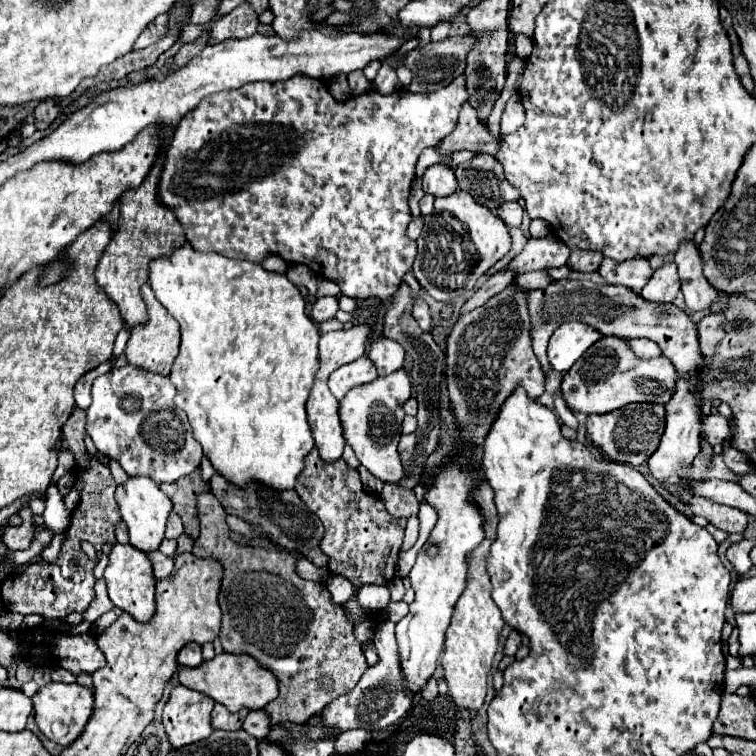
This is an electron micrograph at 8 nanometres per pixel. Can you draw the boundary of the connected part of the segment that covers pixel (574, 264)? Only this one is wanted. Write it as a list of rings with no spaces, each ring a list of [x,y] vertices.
[[[578,249],[578,251],[572,251],[570,253],[570,259],[568,259],[566,265],[572,271],[590,273],[590,271],[596,271],[600,267],[600,261],[602,261],[600,253],[580,253],[580,249]]]

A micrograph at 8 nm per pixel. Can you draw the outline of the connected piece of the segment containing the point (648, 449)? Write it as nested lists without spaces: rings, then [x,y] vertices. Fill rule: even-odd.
[[[652,403],[628,405],[606,415],[588,415],[586,431],[608,459],[638,467],[648,461],[652,451],[656,451],[656,445],[660,443],[660,437],[664,433],[664,417],[666,417],[664,405]]]

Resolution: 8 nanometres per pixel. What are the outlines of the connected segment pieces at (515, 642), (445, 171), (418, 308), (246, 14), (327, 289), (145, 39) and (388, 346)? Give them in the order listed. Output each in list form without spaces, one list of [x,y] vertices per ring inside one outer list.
[[[512,631],[512,633],[508,635],[506,643],[504,643],[504,655],[516,655],[516,651],[518,651],[518,647],[520,647],[520,645],[522,645],[520,635],[518,635],[516,631]]]
[[[432,165],[422,177],[422,191],[434,197],[448,197],[456,193],[456,177],[446,165]]]
[[[418,297],[414,301],[414,305],[412,305],[412,317],[418,321],[418,325],[420,325],[422,331],[430,331],[430,309],[424,303],[424,299]]]
[[[242,3],[214,23],[210,31],[210,43],[220,43],[230,37],[250,37],[252,33],[256,33],[256,27],[258,13],[252,9],[250,3]]]
[[[319,277],[317,282],[318,291],[316,291],[316,297],[324,296],[336,296],[340,295],[340,289],[325,277]]]
[[[164,13],[160,17],[156,17],[156,21],[148,23],[148,27],[144,29],[144,33],[140,33],[140,37],[136,39],[132,49],[144,49],[144,47],[160,41],[160,37],[166,33],[166,21],[168,21],[168,15]]]
[[[382,337],[370,345],[368,357],[374,361],[374,365],[378,367],[378,375],[382,377],[382,375],[390,375],[402,367],[404,349],[400,349],[400,345],[396,341]]]

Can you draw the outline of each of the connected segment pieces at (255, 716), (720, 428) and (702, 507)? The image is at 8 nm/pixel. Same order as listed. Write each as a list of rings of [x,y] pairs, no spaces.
[[[250,711],[248,717],[244,719],[244,725],[242,729],[250,735],[250,737],[256,737],[258,741],[268,737],[268,717],[264,717],[264,711]]]
[[[720,413],[716,415],[708,415],[704,419],[704,425],[706,425],[706,441],[716,447],[716,445],[722,445],[724,439],[728,437],[728,419],[722,417]]]
[[[696,495],[690,497],[688,505],[694,515],[702,515],[708,523],[726,533],[744,533],[746,529],[748,515],[740,513],[740,509],[732,509],[728,505],[720,505],[706,497],[696,497]]]

